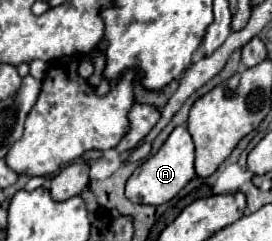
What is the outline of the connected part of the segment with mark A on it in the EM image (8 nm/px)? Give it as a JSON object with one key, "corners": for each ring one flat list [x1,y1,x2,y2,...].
{"corners":[[175,127,173,133,163,143,163,147,133,171,133,175,129,177,125,195,133,203,161,205,161,203,167,203,169,199,173,199,193,179,193,175,195,175,195,169,193,169,193,141,191,141,191,135,185,127]]}

